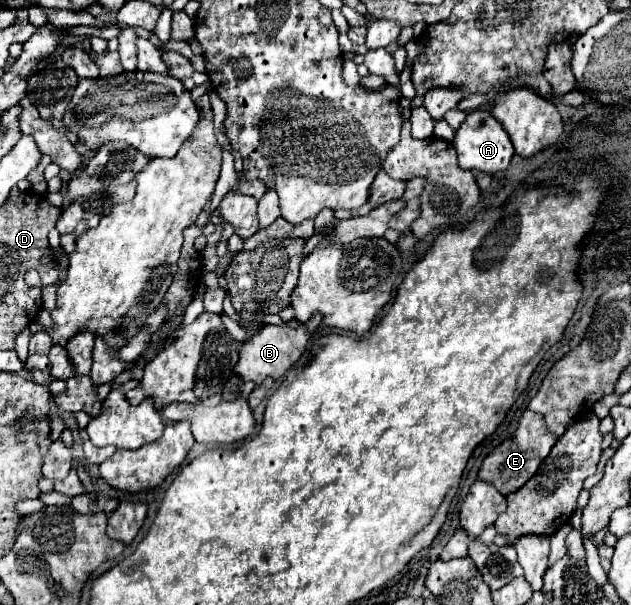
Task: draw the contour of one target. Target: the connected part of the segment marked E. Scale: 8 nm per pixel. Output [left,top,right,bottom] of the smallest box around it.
[479,410,557,496]

